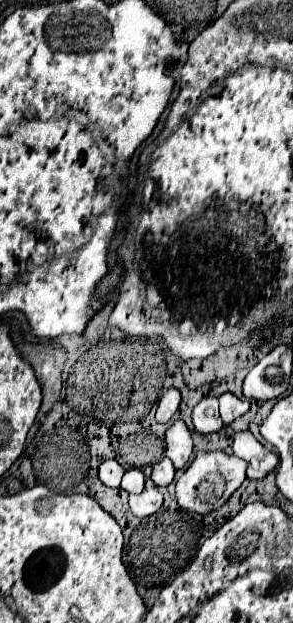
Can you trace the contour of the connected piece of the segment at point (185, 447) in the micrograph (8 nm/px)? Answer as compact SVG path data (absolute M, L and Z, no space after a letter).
M177 419L165 433L165 455L173 461L175 469L183 469L191 457L193 451L193 439L191 439L191 431L187 429L187 425Z

